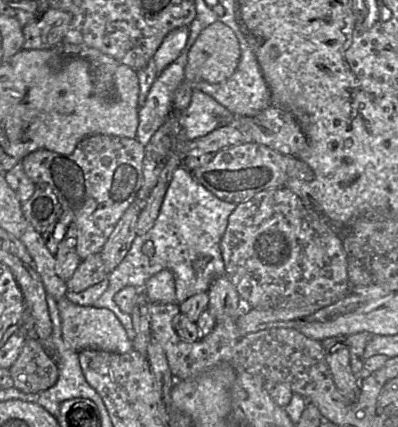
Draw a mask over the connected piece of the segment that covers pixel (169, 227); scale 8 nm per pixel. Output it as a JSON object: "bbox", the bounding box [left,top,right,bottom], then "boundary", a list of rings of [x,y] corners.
{"bbox":[92,167,239,341],"boundary":[[[178,167],[165,193],[159,215],[153,227],[144,235],[137,236],[121,263],[107,275],[107,290],[92,304],[97,308],[111,310],[125,328],[129,338],[134,341],[136,332],[133,329],[131,315],[123,312],[114,301],[114,296],[128,286],[143,289],[147,281],[161,270],[169,270],[175,278],[176,301],[181,303],[189,297],[207,292],[214,279],[225,275],[220,242],[228,224],[228,218],[239,203],[226,202],[199,184],[185,167]]]}

